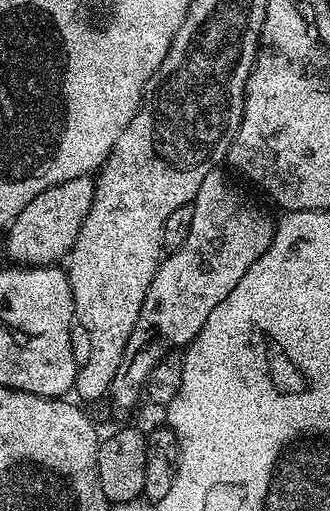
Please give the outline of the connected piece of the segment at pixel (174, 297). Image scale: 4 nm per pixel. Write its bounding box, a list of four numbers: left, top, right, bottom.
[110,170,273,410]

